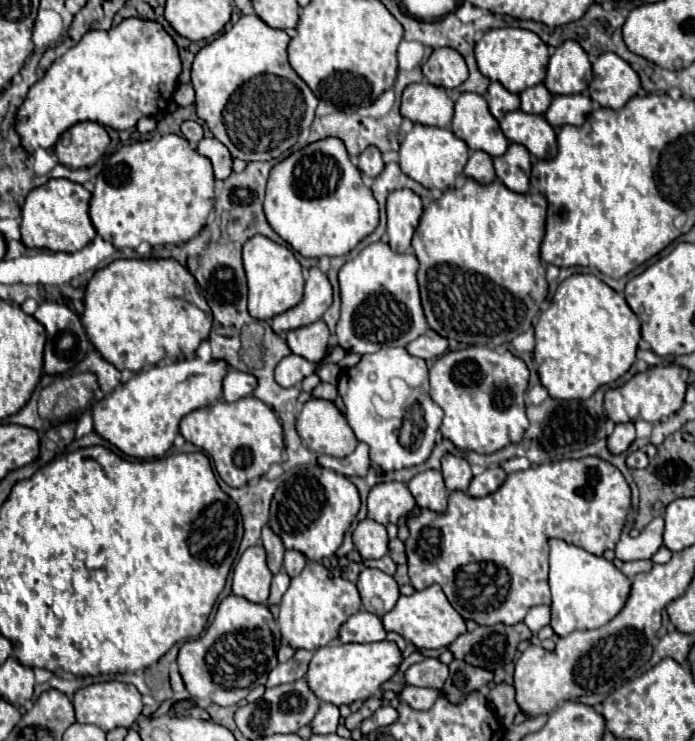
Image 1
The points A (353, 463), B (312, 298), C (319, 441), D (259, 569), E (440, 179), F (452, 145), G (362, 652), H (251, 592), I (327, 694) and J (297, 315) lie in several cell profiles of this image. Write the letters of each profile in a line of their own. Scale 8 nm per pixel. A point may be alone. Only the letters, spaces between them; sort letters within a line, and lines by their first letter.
A
B J
C
D H
E F
G I

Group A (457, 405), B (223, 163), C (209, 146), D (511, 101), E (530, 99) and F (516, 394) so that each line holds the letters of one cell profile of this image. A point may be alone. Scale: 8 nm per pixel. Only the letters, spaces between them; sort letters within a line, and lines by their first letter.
A F
B C
D
E

